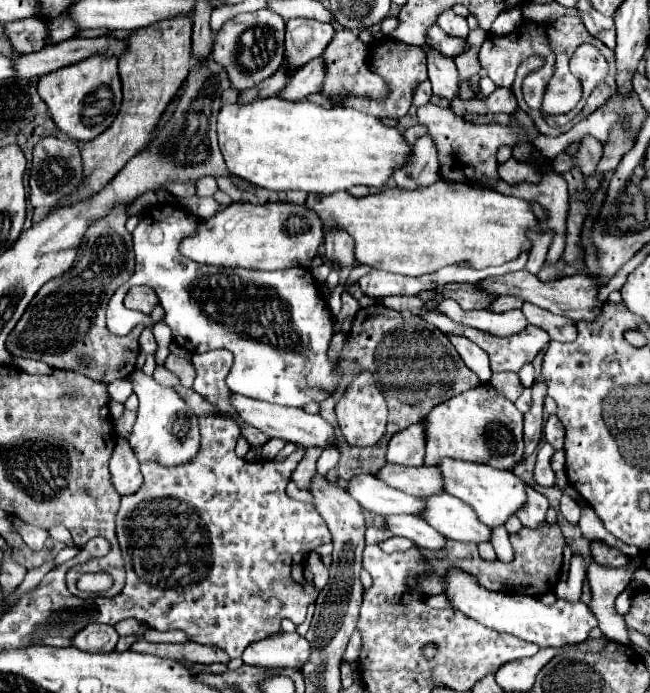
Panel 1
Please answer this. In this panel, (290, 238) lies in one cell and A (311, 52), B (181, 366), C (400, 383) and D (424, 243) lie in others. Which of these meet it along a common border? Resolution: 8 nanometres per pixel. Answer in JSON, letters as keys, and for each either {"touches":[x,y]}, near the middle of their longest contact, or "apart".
{"A":"apart","B":"apart","C":"apart","D":{"touches":[316,214]}}

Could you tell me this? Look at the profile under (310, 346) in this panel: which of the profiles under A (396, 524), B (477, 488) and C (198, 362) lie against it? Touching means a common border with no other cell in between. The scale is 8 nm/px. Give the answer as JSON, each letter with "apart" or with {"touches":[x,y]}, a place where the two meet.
{"A":"apart","B":"apart","C":{"touches":[232,361]}}

